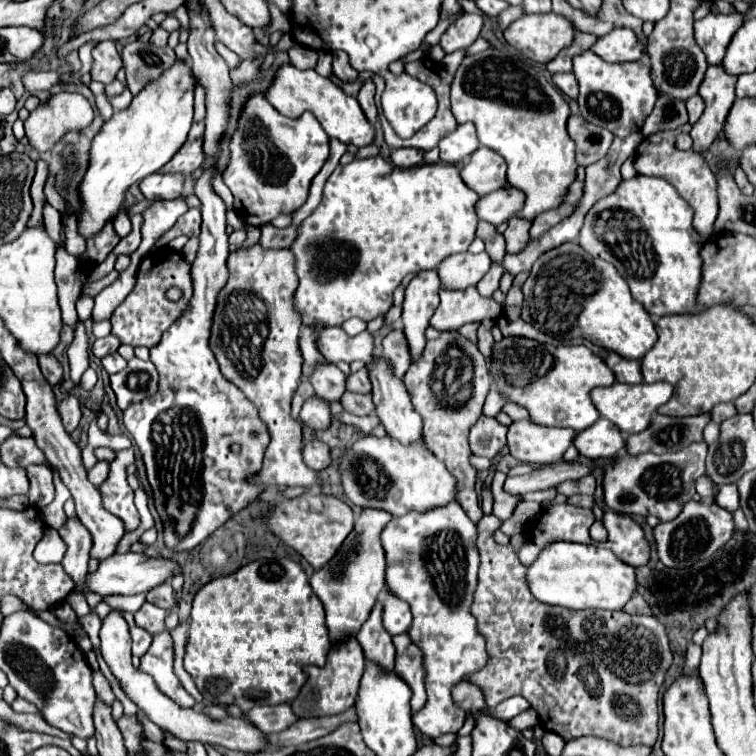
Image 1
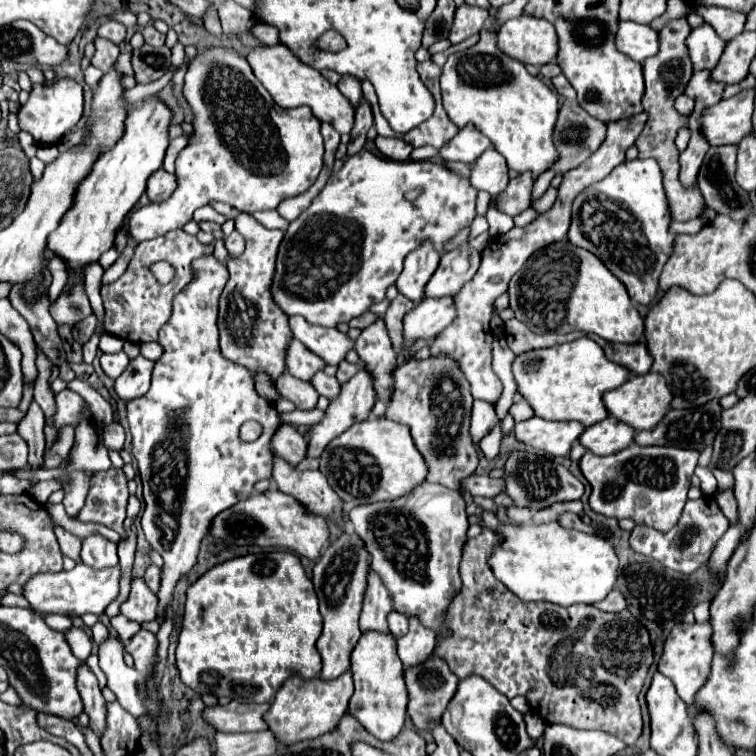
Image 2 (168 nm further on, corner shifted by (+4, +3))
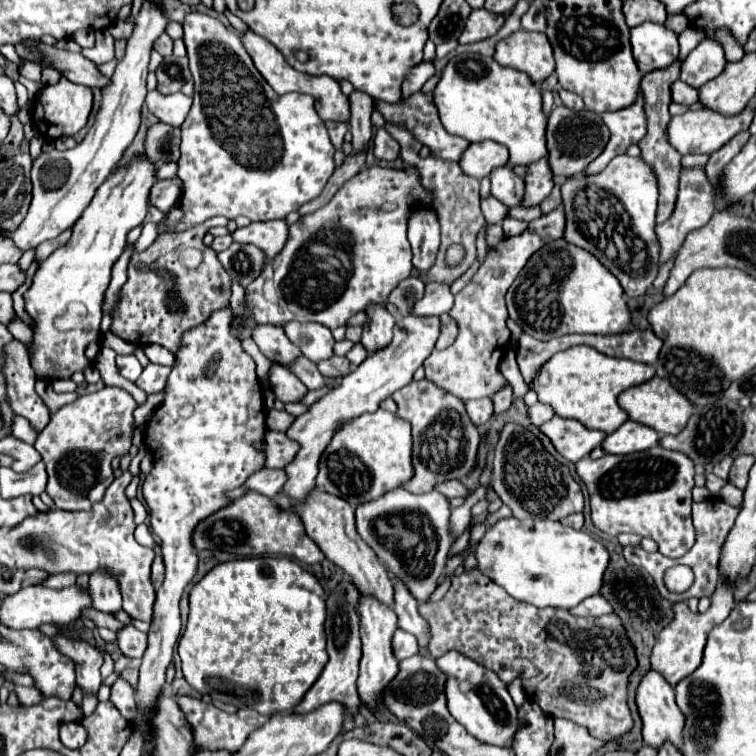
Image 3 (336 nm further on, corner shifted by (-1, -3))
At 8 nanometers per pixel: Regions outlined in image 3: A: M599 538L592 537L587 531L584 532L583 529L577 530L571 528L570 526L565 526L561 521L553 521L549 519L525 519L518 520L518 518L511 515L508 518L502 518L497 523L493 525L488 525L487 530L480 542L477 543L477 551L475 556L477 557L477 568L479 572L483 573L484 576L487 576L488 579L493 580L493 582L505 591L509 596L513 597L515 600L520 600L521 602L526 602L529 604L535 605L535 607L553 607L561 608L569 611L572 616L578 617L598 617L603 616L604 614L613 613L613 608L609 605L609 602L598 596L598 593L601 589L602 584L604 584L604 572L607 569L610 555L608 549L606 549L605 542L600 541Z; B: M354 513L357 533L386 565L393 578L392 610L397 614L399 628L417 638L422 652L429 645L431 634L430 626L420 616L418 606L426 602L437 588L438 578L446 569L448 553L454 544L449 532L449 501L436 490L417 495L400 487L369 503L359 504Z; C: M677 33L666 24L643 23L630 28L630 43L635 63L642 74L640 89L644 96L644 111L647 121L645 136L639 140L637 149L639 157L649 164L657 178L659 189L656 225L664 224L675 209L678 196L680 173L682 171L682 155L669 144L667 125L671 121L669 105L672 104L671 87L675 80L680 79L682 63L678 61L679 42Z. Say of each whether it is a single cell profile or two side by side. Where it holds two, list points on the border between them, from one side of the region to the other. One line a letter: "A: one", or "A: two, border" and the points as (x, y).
A: two, border (597, 595), (589, 595), (567, 610)
B: two, border (393, 578), (395, 576), (398, 578), (420, 602)
C: two, border (677, 61), (675, 60), (665, 67), (648, 71), (642, 75)

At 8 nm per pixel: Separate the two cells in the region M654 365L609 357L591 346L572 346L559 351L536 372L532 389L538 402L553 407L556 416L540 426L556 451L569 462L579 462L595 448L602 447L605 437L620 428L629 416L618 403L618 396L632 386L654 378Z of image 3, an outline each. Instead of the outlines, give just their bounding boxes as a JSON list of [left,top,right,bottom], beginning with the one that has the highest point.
[[532,346,654,435],[540,415,607,462]]

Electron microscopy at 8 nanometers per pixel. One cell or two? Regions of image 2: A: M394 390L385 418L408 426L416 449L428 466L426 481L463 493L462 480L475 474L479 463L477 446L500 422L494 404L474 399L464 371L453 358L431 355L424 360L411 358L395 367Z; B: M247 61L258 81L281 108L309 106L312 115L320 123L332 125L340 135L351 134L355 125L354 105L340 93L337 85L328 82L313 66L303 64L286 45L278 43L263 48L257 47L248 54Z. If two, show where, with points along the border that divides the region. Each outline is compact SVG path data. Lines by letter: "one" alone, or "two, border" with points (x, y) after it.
A: two, border (475, 399), (472, 402), (468, 432), (471, 441), (476, 446)
B: one

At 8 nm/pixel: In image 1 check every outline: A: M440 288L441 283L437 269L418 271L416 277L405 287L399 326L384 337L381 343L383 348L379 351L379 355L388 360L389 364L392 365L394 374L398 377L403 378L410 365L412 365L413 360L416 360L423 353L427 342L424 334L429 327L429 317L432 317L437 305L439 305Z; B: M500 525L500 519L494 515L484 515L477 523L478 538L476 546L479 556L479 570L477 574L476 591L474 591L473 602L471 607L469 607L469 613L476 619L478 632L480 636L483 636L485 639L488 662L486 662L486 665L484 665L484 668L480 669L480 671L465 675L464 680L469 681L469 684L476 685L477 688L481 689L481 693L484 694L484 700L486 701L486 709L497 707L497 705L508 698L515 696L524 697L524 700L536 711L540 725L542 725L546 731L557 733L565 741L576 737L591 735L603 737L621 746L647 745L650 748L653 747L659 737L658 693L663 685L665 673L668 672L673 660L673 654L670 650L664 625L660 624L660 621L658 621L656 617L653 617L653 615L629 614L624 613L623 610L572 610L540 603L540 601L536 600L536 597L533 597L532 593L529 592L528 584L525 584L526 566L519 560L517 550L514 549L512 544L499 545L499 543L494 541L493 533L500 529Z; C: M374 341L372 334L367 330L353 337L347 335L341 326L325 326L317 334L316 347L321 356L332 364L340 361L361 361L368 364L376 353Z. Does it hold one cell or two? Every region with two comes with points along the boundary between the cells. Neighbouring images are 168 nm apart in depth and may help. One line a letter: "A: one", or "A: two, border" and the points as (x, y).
A: two, border (399, 325), (410, 347), (412, 360)
B: one
C: one

